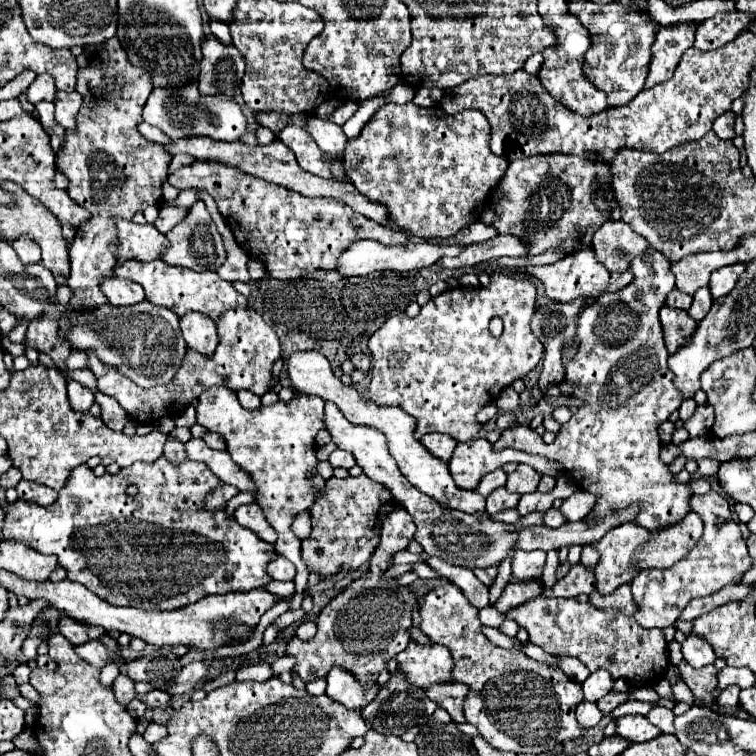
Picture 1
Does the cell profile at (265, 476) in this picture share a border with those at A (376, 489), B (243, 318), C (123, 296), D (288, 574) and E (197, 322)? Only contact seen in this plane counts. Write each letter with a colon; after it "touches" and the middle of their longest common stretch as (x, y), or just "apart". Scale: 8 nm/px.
A: touches (303, 557)
B: touches (216, 385)
C: apart
D: touches (291, 563)
E: apart

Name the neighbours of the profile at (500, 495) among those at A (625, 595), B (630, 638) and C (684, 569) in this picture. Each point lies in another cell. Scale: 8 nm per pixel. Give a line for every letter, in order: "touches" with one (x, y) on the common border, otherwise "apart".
A: apart
B: apart
C: apart

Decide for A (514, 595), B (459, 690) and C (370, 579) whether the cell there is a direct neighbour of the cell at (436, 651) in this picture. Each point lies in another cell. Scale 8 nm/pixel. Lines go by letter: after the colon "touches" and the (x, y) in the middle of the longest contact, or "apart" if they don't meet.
A: apart
B: touches (437, 681)
C: touches (403, 649)

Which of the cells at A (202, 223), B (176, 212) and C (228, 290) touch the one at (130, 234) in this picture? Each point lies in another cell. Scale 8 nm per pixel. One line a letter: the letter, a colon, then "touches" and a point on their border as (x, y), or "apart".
A: touches (165, 245)
B: touches (158, 229)
C: touches (138, 260)

